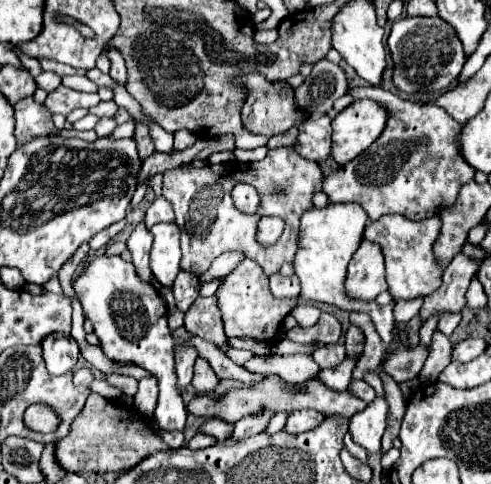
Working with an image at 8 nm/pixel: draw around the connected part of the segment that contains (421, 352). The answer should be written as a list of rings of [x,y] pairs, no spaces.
[[[418,345],[416,349],[410,349],[410,351],[402,351],[402,347],[400,349],[396,347],[396,351],[390,351],[388,355],[384,355],[380,369],[386,371],[388,375],[392,375],[396,383],[402,383],[408,379],[416,379],[420,375],[420,369],[422,369],[426,357],[428,357],[428,351],[422,345]]]

